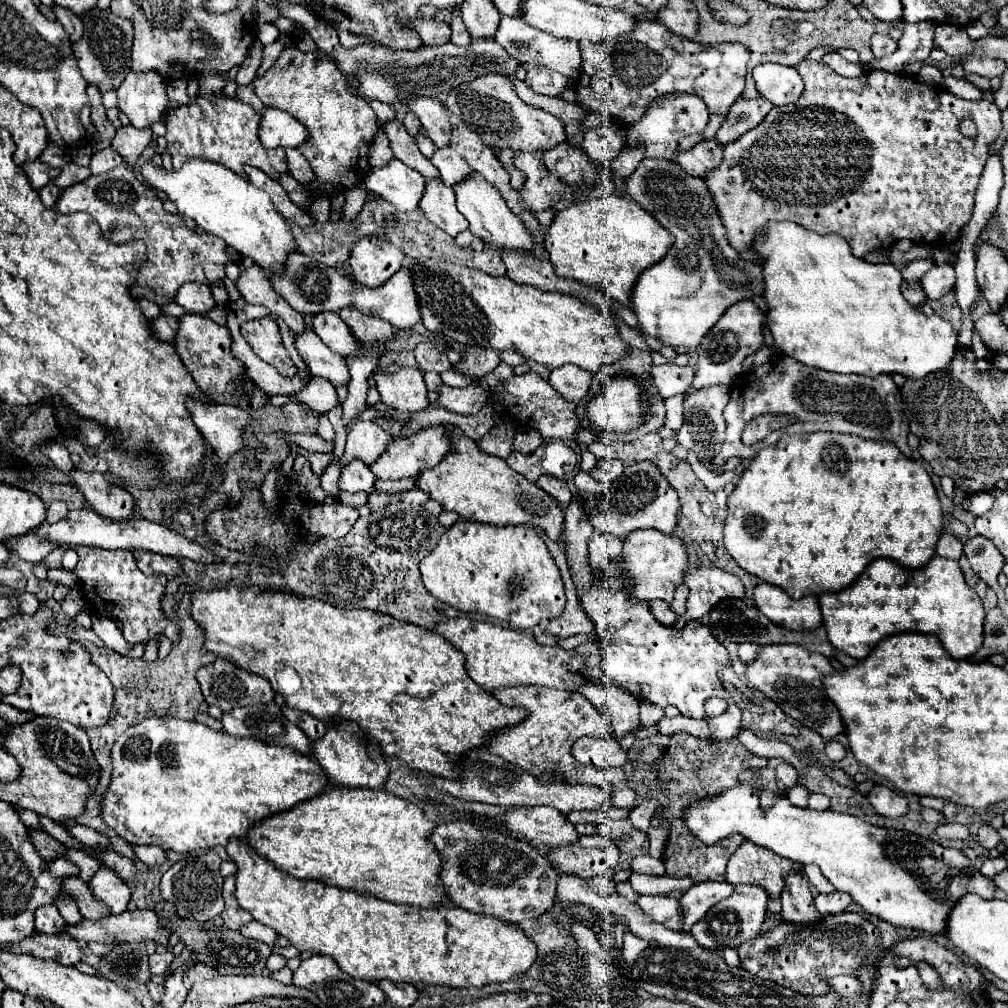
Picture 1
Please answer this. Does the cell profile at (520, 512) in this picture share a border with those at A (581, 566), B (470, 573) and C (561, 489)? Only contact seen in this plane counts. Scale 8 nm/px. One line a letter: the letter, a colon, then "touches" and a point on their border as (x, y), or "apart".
A: touches (562, 527)
B: touches (500, 524)
C: touches (550, 496)

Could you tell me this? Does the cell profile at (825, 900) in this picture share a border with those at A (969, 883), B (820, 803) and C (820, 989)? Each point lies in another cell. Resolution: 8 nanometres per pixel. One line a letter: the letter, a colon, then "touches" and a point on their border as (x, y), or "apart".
A: touches (845, 893)
B: apart
C: touches (833, 913)

